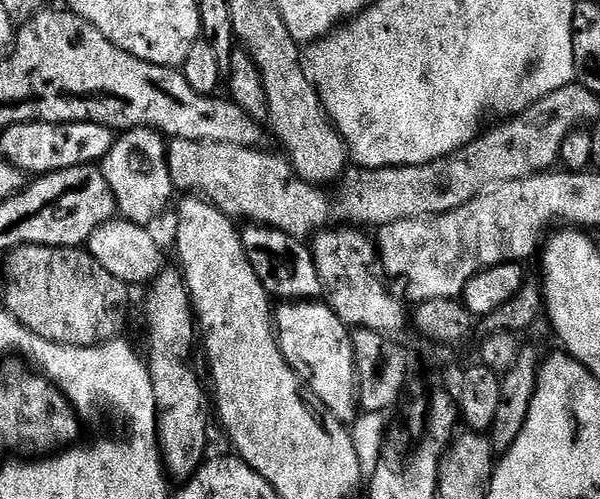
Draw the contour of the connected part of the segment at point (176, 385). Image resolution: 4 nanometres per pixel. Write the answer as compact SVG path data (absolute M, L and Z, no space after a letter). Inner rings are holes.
M166 267L160 274L151 282L148 286L149 298L145 301L145 321L149 324L149 357L147 353L147 364L149 366L149 374L153 380L153 386L155 387L155 407L157 408L157 441L161 444L161 458L165 461L165 472L174 482L184 483L189 481L195 476L201 469L202 465L207 460L207 454L205 452L209 449L209 413L211 417L211 393L205 385L201 382L201 377L197 374L197 369L193 366L193 344L198 344L199 341L199 329L195 324L195 314L193 312L193 303L189 300L189 288L185 285L185 278L180 268Z

